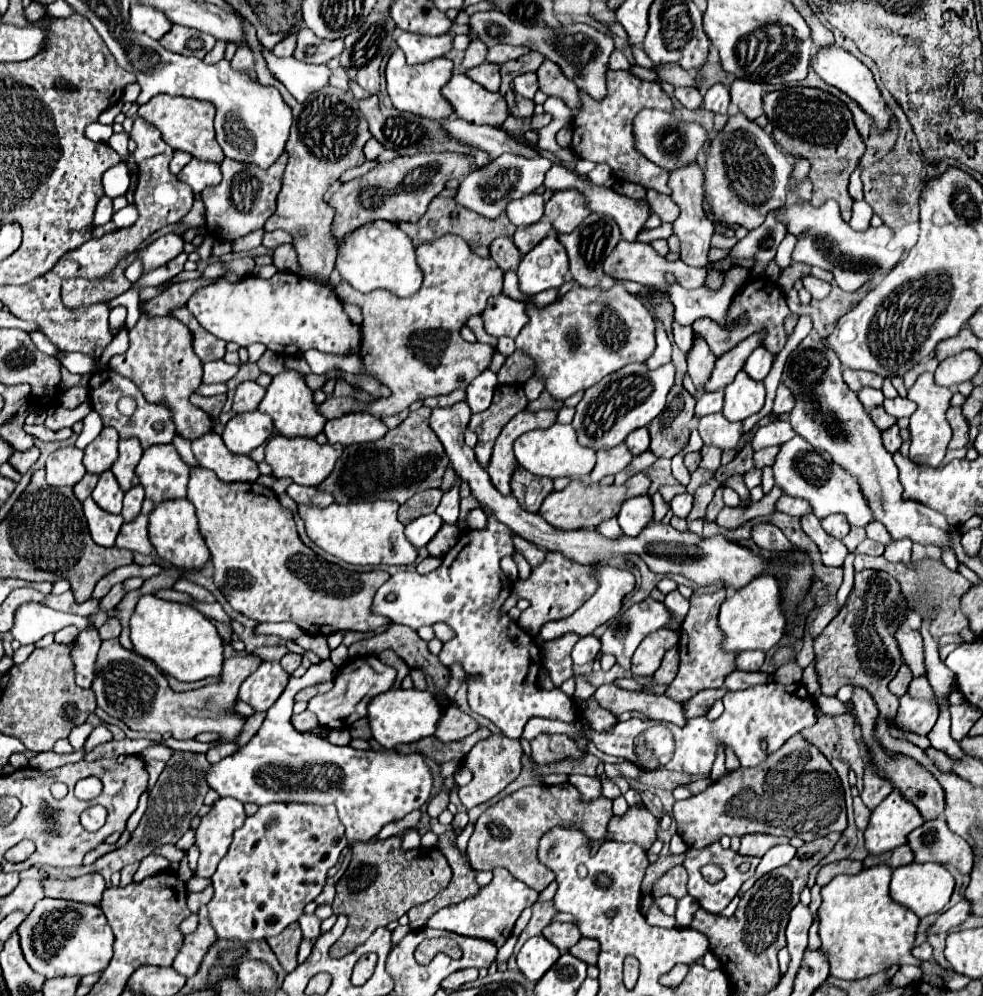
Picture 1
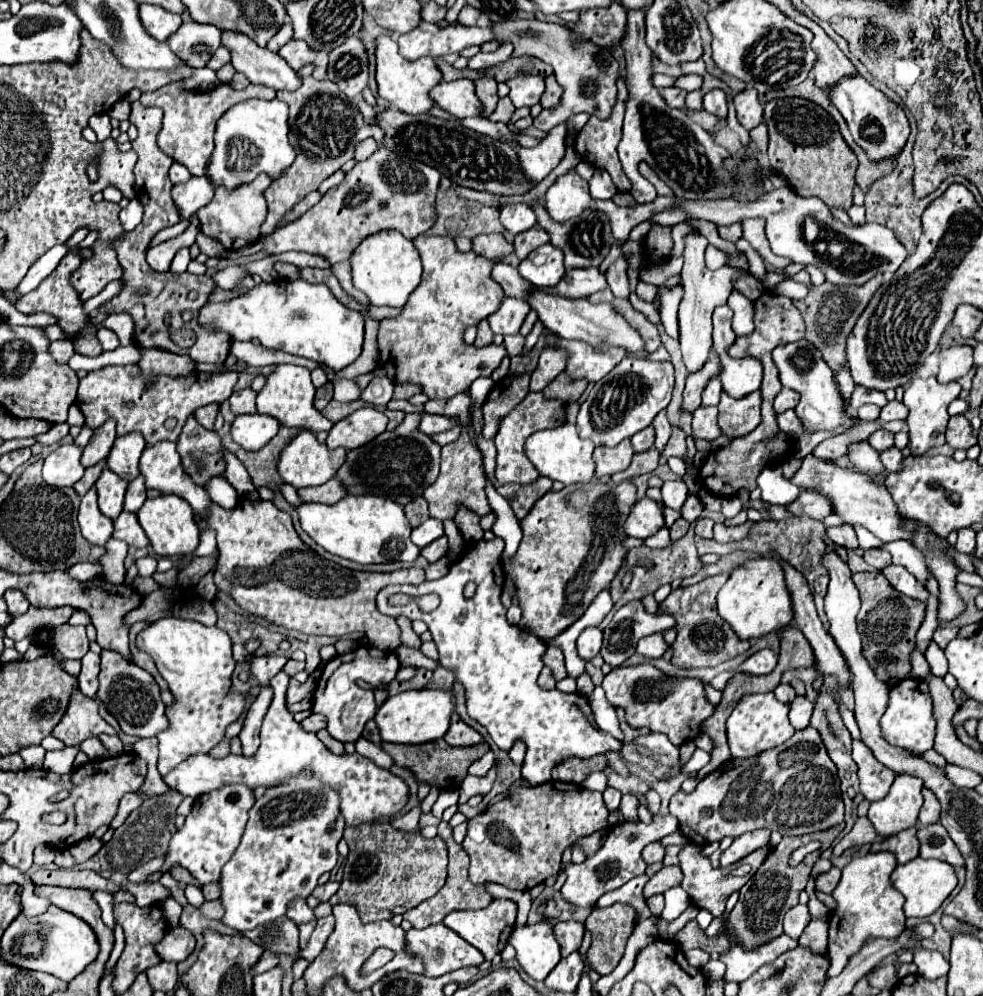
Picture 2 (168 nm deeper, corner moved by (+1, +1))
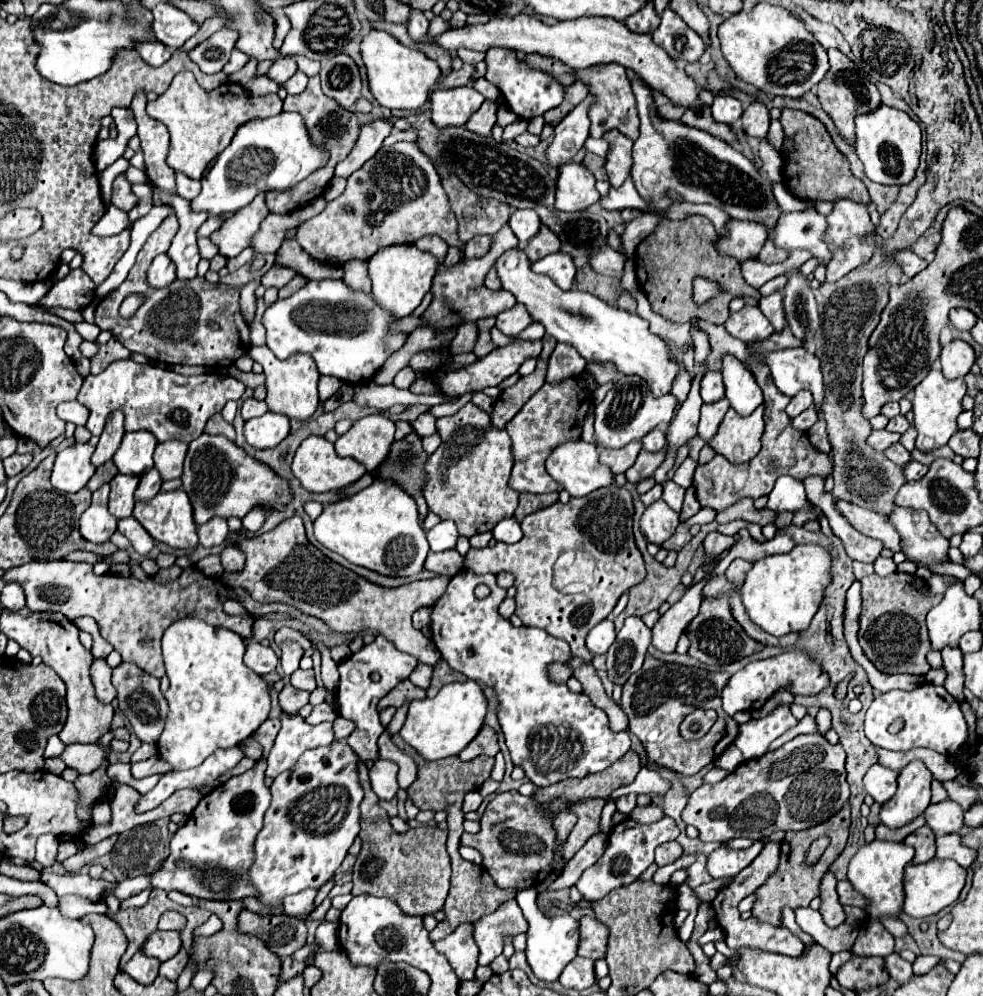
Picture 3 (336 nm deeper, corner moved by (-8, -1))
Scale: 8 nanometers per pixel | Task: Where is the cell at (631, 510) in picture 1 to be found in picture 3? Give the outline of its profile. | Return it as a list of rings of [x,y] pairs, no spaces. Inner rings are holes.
[[[655,500],[651,506],[647,506],[639,522],[641,534],[647,538],[647,542],[653,542],[657,546],[661,546],[667,538],[671,538],[677,526],[679,514],[671,510],[663,500]]]

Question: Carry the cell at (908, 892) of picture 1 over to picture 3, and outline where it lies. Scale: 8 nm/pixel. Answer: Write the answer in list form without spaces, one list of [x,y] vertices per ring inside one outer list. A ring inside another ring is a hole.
[[[929,860],[927,864],[909,864],[905,868],[905,902],[903,912],[913,918],[927,918],[951,906],[965,886],[965,870],[953,860]]]

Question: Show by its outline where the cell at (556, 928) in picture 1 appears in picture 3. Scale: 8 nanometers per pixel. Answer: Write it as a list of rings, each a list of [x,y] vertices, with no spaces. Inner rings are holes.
[[[583,916],[583,918],[581,918],[579,956],[591,958],[591,960],[605,958],[607,938],[609,938],[609,928],[607,928],[605,924],[601,924],[597,918]]]

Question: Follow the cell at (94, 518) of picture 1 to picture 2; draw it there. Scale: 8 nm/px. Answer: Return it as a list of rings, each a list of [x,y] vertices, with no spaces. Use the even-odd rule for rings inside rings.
[[[92,488],[86,496],[82,496],[82,504],[80,504],[80,512],[78,512],[78,522],[82,528],[82,534],[88,542],[96,544],[96,546],[104,546],[114,530],[114,524],[108,516],[104,516],[98,510],[96,504],[96,490]]]

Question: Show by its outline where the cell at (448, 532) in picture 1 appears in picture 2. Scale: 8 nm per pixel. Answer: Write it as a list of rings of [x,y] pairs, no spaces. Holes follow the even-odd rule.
[[[442,536],[442,538],[434,540],[430,546],[424,546],[424,548],[422,548],[422,556],[424,556],[428,562],[440,560],[446,552],[448,552],[448,538],[446,538],[446,536]]]

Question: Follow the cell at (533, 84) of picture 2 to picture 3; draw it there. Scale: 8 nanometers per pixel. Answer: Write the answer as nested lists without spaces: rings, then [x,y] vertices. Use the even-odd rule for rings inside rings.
[[[491,48],[485,54],[485,62],[487,62],[487,72],[485,72],[485,80],[489,80],[491,84],[495,84],[507,104],[507,108],[511,112],[515,112],[519,118],[535,118],[535,116],[543,116],[547,110],[559,106],[563,102],[563,92],[565,88],[547,72],[529,68],[527,64],[523,64],[517,56],[515,50],[507,50],[507,48]],[[493,54],[501,54],[493,60]]]

